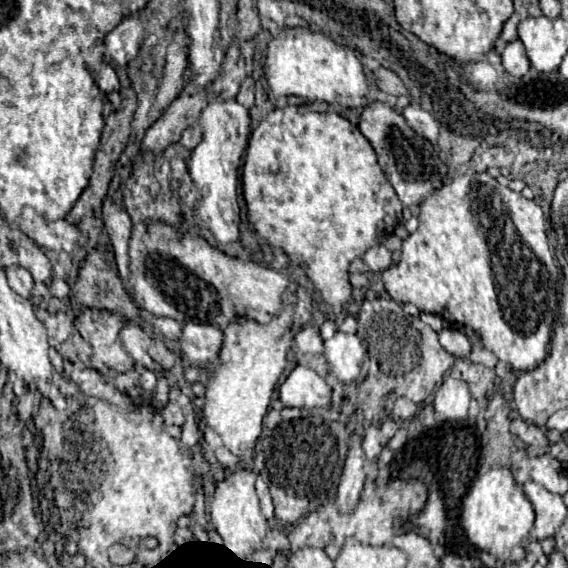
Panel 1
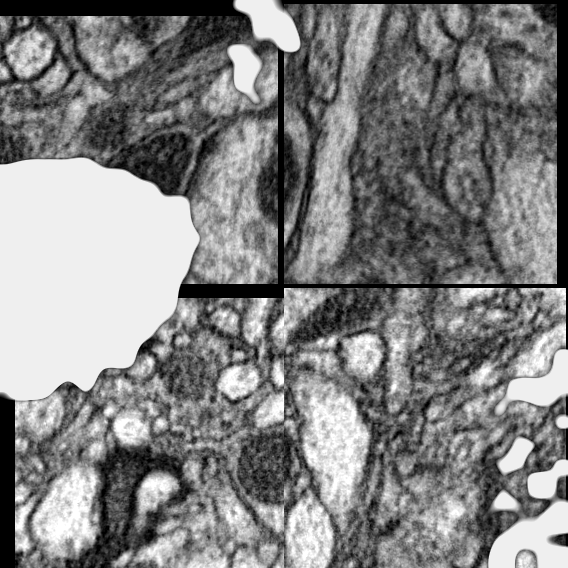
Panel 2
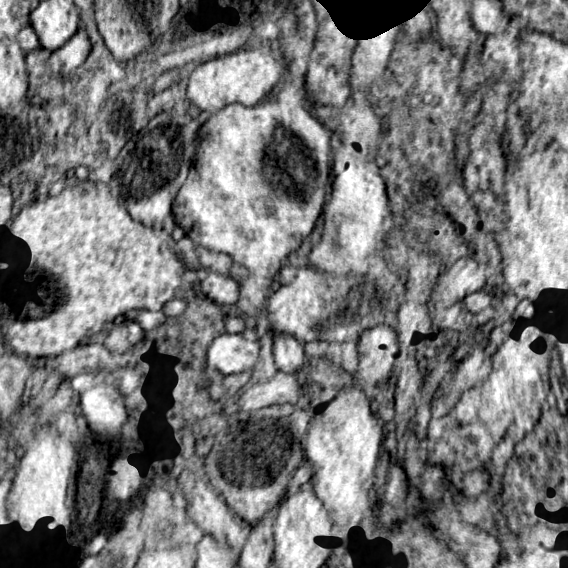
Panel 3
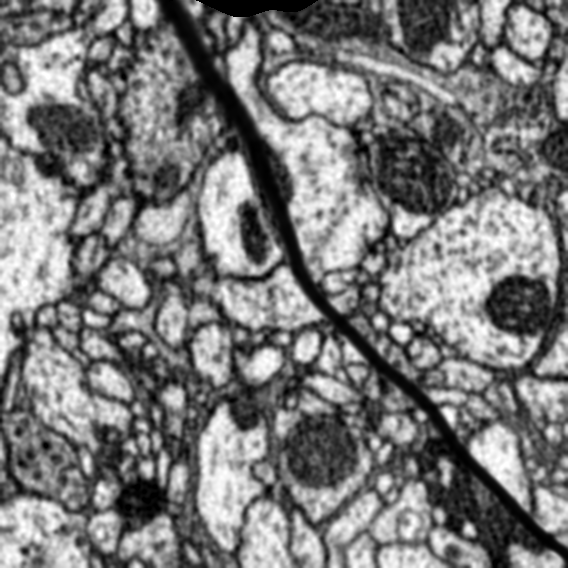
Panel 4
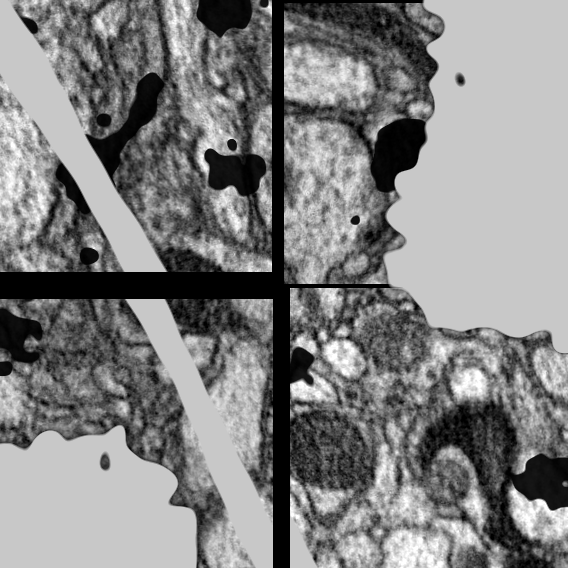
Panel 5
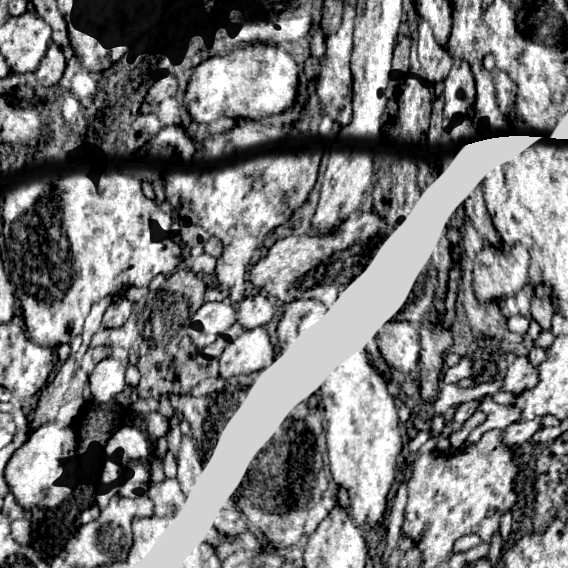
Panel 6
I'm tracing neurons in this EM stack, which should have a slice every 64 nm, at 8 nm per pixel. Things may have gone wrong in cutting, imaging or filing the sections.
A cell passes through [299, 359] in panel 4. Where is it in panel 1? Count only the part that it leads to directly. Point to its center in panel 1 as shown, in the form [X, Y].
[310, 341]

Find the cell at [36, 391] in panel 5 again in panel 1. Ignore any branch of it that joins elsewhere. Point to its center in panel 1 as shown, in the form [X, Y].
[58, 326]

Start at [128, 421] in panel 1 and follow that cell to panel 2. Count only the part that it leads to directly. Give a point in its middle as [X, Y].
[429, 514]

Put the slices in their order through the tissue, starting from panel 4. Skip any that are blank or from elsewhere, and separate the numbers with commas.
4, 3, 2, 6, 5, 1

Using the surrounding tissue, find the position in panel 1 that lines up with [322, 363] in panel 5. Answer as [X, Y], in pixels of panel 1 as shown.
[324, 363]

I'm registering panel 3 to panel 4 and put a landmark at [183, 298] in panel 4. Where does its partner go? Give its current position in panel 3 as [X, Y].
[403, 303]

